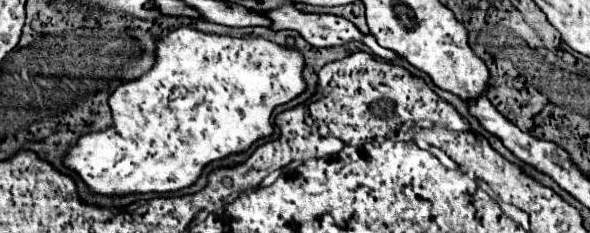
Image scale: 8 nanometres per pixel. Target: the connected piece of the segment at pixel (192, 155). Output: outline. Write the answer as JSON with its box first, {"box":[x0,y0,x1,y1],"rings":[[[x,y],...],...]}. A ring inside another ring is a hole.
{"box":[63,26,305,194],"rings":[[[181,26],[181,28],[173,30],[169,36],[159,38],[159,42],[157,42],[157,64],[153,66],[151,72],[143,74],[137,80],[123,82],[109,96],[109,106],[111,106],[111,112],[113,112],[115,126],[111,126],[105,132],[93,132],[93,134],[87,134],[87,136],[79,138],[79,142],[67,152],[63,162],[73,172],[77,172],[89,184],[89,188],[97,194],[133,194],[133,192],[175,192],[175,190],[181,190],[181,188],[189,186],[197,180],[197,176],[199,176],[199,172],[205,164],[209,164],[213,160],[219,160],[219,158],[225,158],[227,154],[233,154],[233,152],[243,152],[257,138],[269,136],[273,132],[271,122],[269,122],[269,116],[271,116],[273,108],[293,100],[295,96],[299,96],[305,90],[305,80],[301,76],[301,70],[303,70],[303,56],[299,52],[289,50],[289,48],[281,48],[281,46],[269,42],[269,40],[263,40],[263,38],[227,38],[227,36],[203,34],[195,28]]]}

